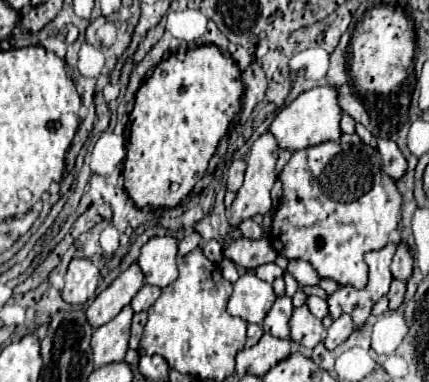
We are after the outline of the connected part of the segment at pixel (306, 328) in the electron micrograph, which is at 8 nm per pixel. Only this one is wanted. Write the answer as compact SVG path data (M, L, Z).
M307 306L295 308L293 316L289 320L291 326L291 340L299 346L303 346L305 350L313 350L323 338L323 324L319 318L315 318Z

